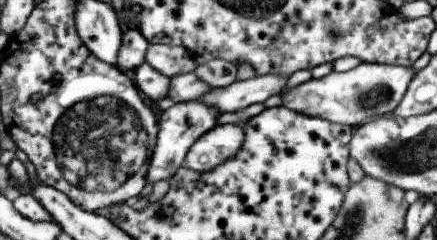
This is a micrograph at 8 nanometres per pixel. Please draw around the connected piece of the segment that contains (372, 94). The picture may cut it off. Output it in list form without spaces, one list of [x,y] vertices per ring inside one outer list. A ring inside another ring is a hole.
[[[362,62],[346,72],[337,72],[333,69],[328,75],[320,79],[311,78],[296,87],[284,89],[284,93],[280,94],[282,106],[291,108],[292,111],[300,112],[302,115],[319,117],[330,121],[330,123],[348,125],[348,127],[355,129],[372,121],[372,119],[376,119],[376,117],[390,116],[398,107],[400,101],[402,101],[410,81],[414,79],[415,73],[416,71],[412,69],[412,66],[402,67],[368,62]]]

